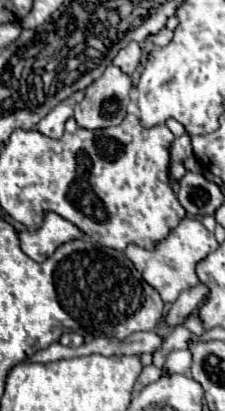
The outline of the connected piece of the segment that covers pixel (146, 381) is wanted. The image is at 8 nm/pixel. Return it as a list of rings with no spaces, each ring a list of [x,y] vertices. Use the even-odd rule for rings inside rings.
[[[148,365],[148,367],[144,367],[144,369],[142,369],[142,373],[140,373],[140,377],[138,377],[138,383],[142,383],[142,387],[146,387],[146,385],[150,385],[150,383],[158,381],[158,379],[160,379],[160,375],[162,375],[162,371],[160,371],[158,367]]]

